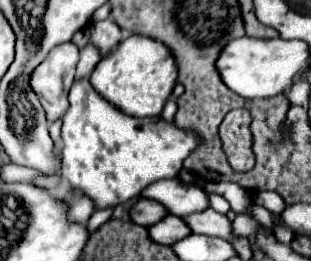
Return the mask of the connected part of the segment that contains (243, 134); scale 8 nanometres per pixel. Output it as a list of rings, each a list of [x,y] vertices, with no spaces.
[[[233,109],[219,125],[219,139],[229,165],[235,171],[251,171],[255,165],[251,113],[247,109]]]

